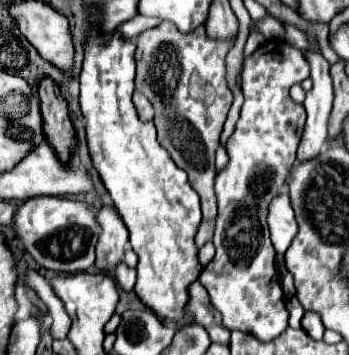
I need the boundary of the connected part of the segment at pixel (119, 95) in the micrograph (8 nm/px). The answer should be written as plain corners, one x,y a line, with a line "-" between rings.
91,22
85,32
85,56
79,82
89,152
129,230
129,242
139,256
135,294
163,324
173,324
177,330
191,326
195,318
185,308
191,300
189,286
203,270
195,244
195,234
201,226
201,204
187,180
187,172
159,144
155,124
143,122
135,114
131,102
135,92
135,40
123,38
117,30
101,32
99,24

